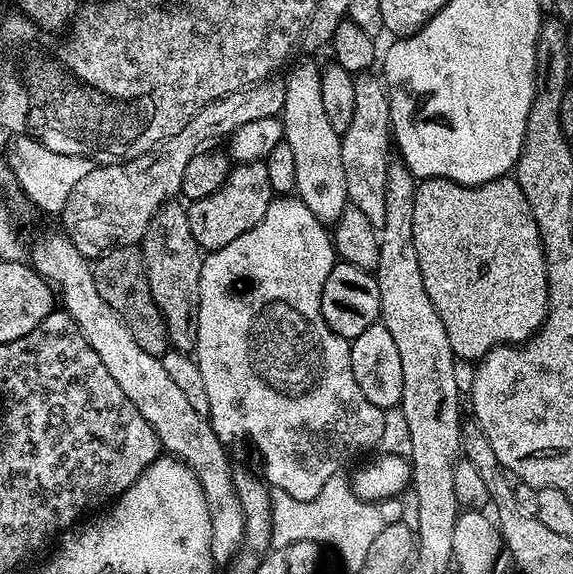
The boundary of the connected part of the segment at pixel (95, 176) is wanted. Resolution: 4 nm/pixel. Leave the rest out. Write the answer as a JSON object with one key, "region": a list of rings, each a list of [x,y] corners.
{"region":[[[264,81],[249,87],[243,87],[239,91],[229,93],[217,101],[207,103],[205,109],[201,109],[173,137],[169,137],[158,147],[153,148],[147,155],[138,156],[136,159],[126,161],[104,162],[102,165],[95,165],[87,177],[83,177],[77,183],[77,187],[69,194],[66,201],[63,218],[64,232],[71,244],[78,249],[82,255],[98,257],[106,251],[112,251],[115,247],[133,247],[142,240],[143,234],[147,231],[148,223],[153,217],[164,210],[163,202],[180,194],[183,186],[183,178],[187,171],[186,166],[193,157],[202,152],[208,146],[210,139],[230,137],[241,125],[249,125],[249,121],[261,121],[261,117],[282,116],[285,105],[285,89],[282,82]]]}

